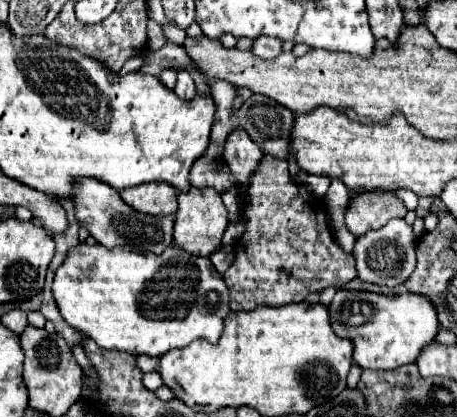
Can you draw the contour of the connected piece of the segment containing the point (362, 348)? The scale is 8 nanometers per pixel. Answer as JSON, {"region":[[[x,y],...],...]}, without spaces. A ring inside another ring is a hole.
{"region":[[[339,290],[329,304],[333,330],[341,338],[353,338],[353,360],[361,368],[369,370],[395,370],[405,364],[415,364],[421,350],[435,342],[439,332],[437,308],[423,294],[399,294],[385,296],[375,292],[355,292],[355,290]],[[347,300],[367,300],[373,306],[373,318],[361,326],[351,326],[347,322]]]}

